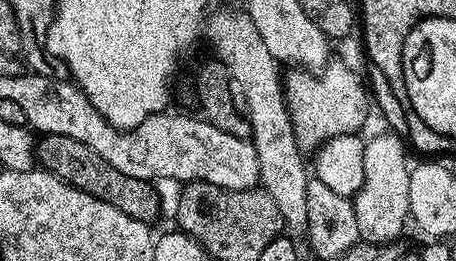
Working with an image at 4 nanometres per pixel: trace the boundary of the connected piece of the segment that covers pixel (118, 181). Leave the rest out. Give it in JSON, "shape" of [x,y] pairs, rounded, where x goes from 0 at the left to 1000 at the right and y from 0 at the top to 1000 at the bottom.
{"shape":[[[96,513],[79,544],[81,632],[138,686],[149,709],[191,732],[191,747],[208,747],[208,762],[226,762],[226,778],[243,778],[243,793],[261,793],[270,824],[287,824],[287,839],[305,839],[336,854],[344,812],[353,801],[353,770],[333,705],[325,693],[287,686],[287,670],[270,670],[270,655],[252,655],[235,609],[217,609],[200,563],[173,548],[173,533],[147,533],[147,517]]]}

